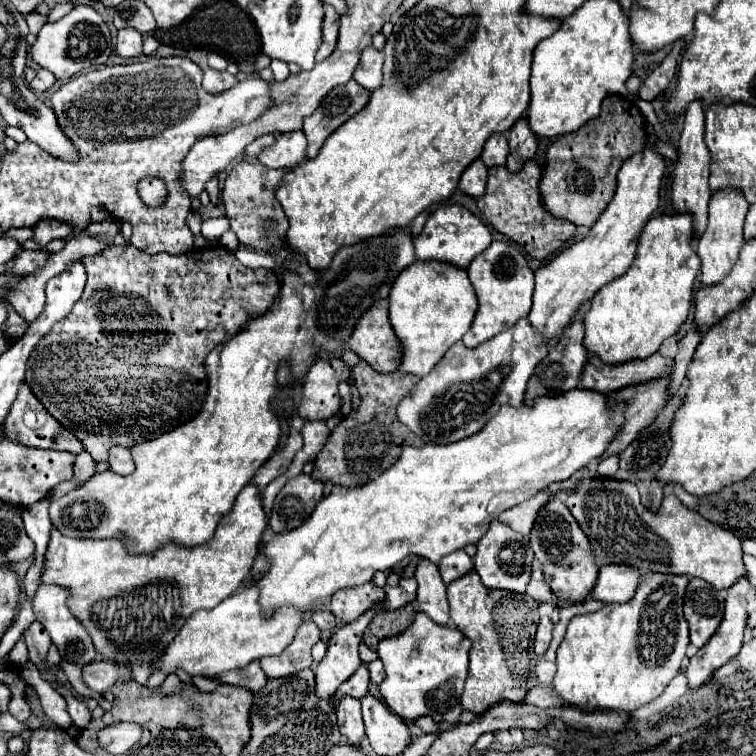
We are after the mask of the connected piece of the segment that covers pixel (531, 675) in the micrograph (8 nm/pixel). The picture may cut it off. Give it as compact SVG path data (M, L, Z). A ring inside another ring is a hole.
M475 570L449 584L451 620L473 642L469 652L469 678L461 696L465 710L481 714L499 700L521 702L525 690L535 686L537 656L533 652L533 638L539 622L537 606L527 594L485 588Z

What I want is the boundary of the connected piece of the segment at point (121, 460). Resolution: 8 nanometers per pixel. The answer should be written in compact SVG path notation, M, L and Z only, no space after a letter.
M113 446L109 450L107 464L109 464L109 470L115 474L131 474L135 470L129 448L123 448L123 446Z

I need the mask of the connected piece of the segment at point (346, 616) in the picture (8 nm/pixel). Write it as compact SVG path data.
M367 582L359 588L347 588L335 592L335 596L329 600L329 610L335 614L337 620L353 622L367 608L373 608L373 604L377 604L383 598L385 598L385 588Z

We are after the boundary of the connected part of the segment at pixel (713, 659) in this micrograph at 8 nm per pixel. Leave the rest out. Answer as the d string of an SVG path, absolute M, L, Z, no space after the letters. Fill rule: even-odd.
M741 576L741 580L737 580L729 590L727 590L727 600L725 600L725 614L721 620L721 626L717 628L717 632L711 636L711 640L695 654L691 656L685 672L687 672L687 682L689 688L697 688L701 684L705 684L713 672L717 668L721 668L729 658L739 654L739 648L743 644L743 634L745 634L745 626L747 626L747 594L753 590L751 582L747 576Z

